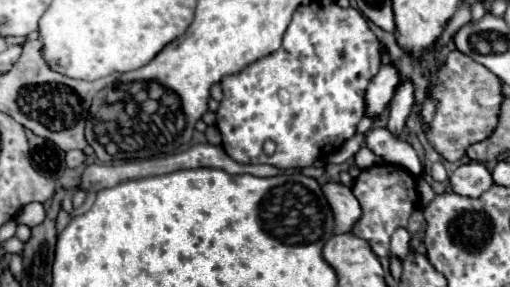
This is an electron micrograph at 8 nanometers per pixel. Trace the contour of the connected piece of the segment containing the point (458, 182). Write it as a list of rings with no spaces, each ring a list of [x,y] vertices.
[[[464,163],[450,175],[452,191],[466,197],[480,197],[494,183],[490,171],[482,163]]]

